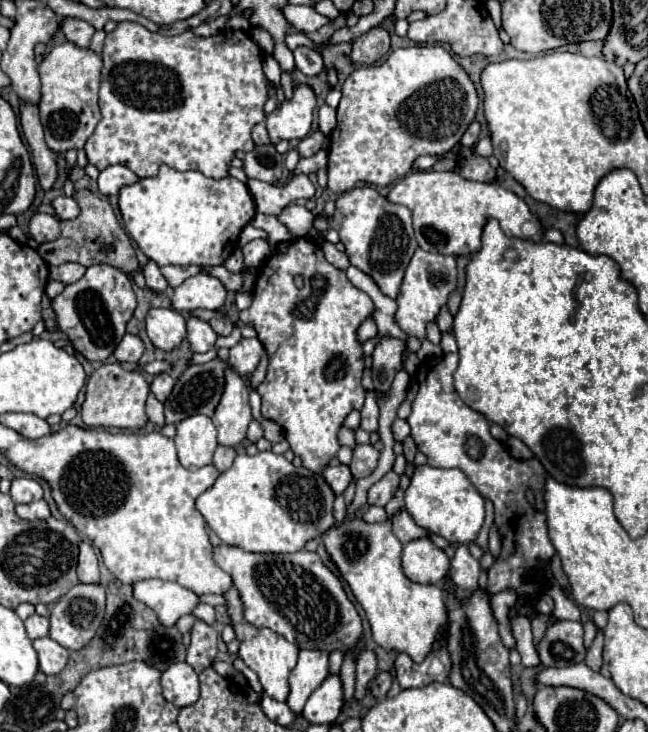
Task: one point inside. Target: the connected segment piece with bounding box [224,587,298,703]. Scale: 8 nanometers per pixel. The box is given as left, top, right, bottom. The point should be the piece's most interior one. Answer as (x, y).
(269, 654)

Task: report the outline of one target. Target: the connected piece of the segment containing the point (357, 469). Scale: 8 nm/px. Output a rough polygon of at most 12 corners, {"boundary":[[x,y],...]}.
{"boundary":[[356,445],[350,461],[354,479],[368,477],[378,465],[372,445]]}

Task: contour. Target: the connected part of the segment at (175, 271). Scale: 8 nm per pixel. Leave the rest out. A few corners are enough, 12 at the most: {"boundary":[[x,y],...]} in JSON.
{"boundary":[[162,267],[162,275],[170,287],[178,287],[188,277],[196,275],[200,267]]}

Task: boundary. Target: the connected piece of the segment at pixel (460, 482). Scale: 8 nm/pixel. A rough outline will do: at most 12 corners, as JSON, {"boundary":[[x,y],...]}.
{"boundary":[[416,467],[404,501],[420,527],[472,543],[484,499],[460,469]]}

